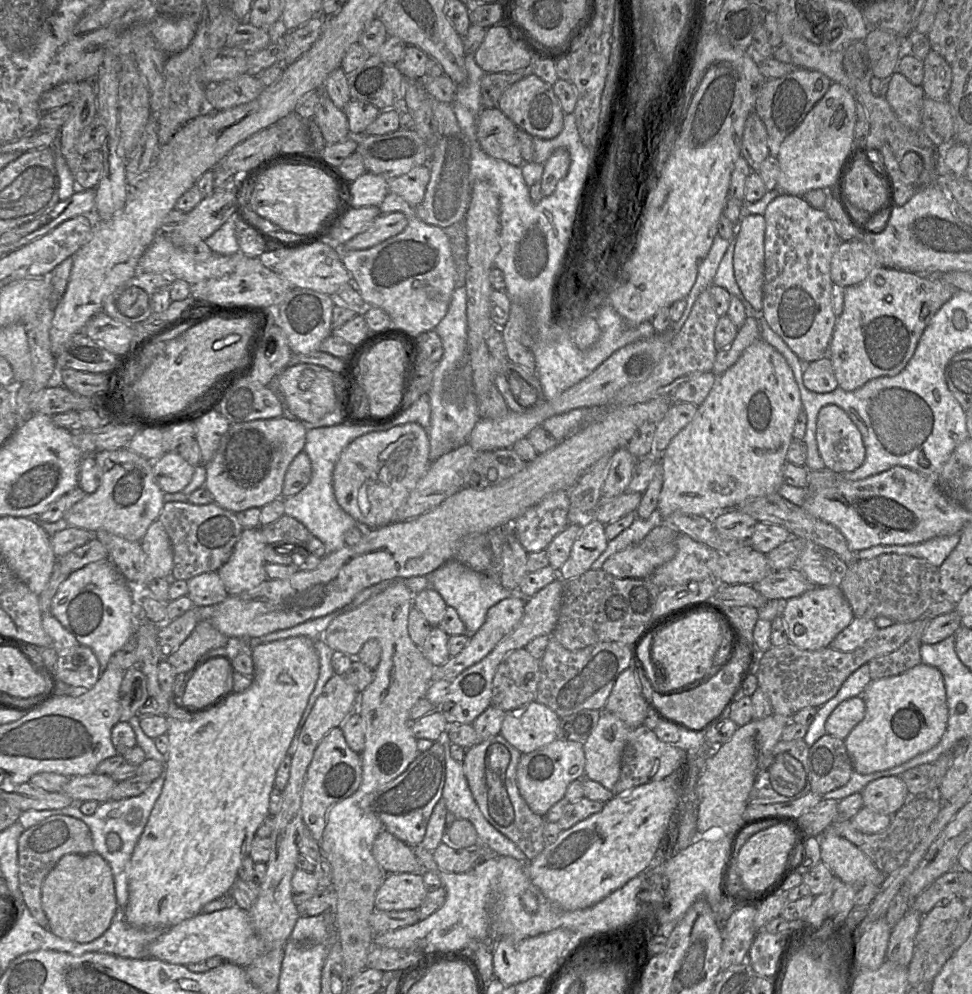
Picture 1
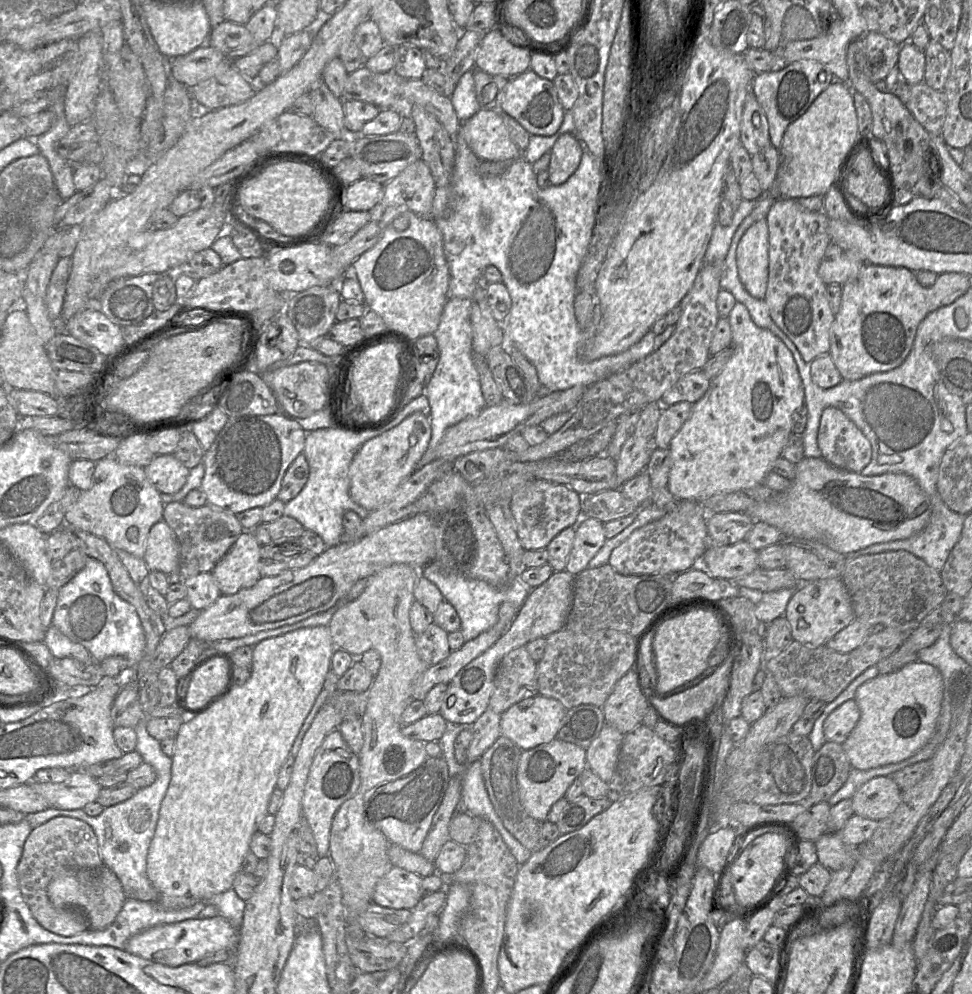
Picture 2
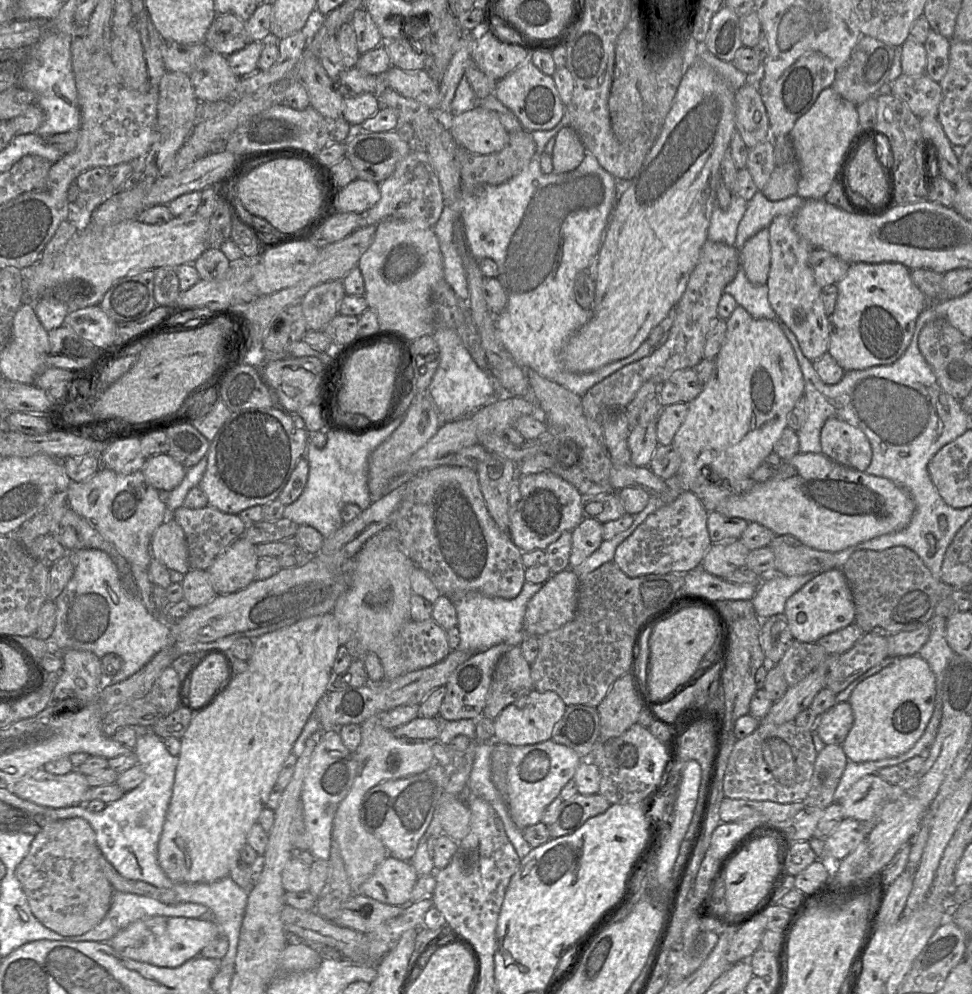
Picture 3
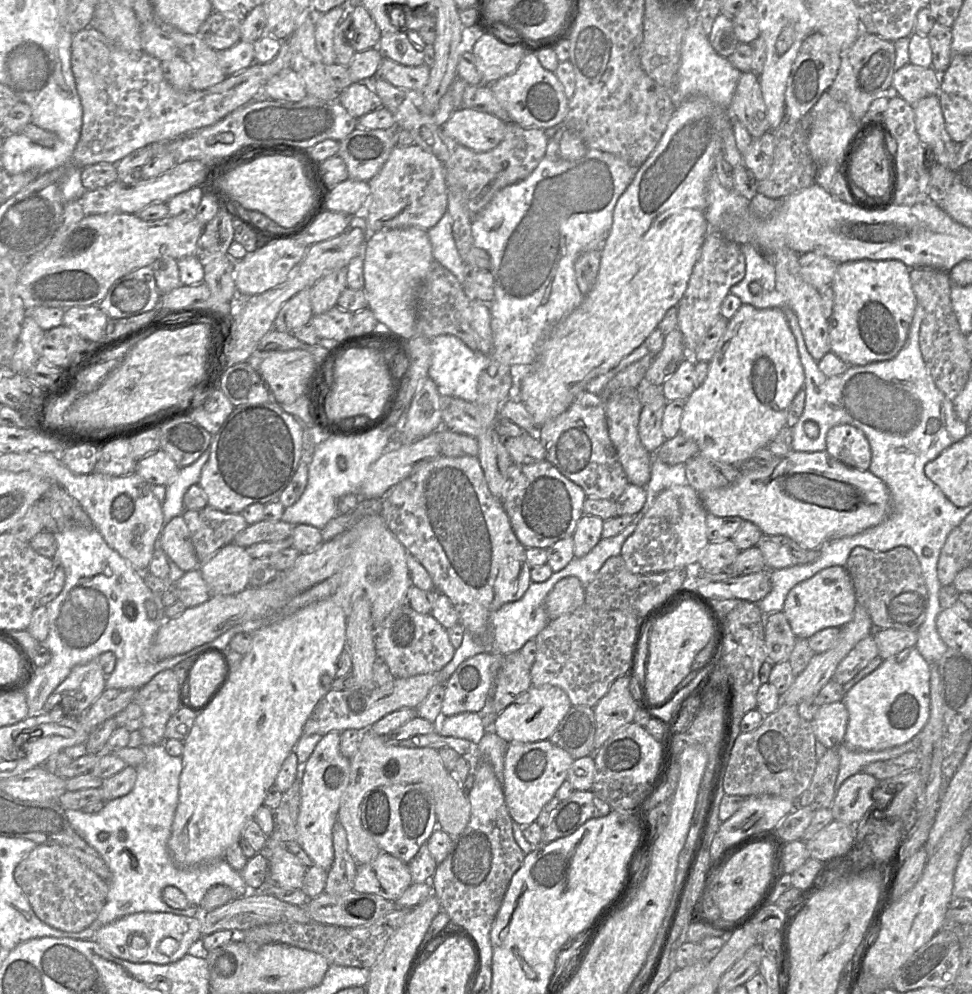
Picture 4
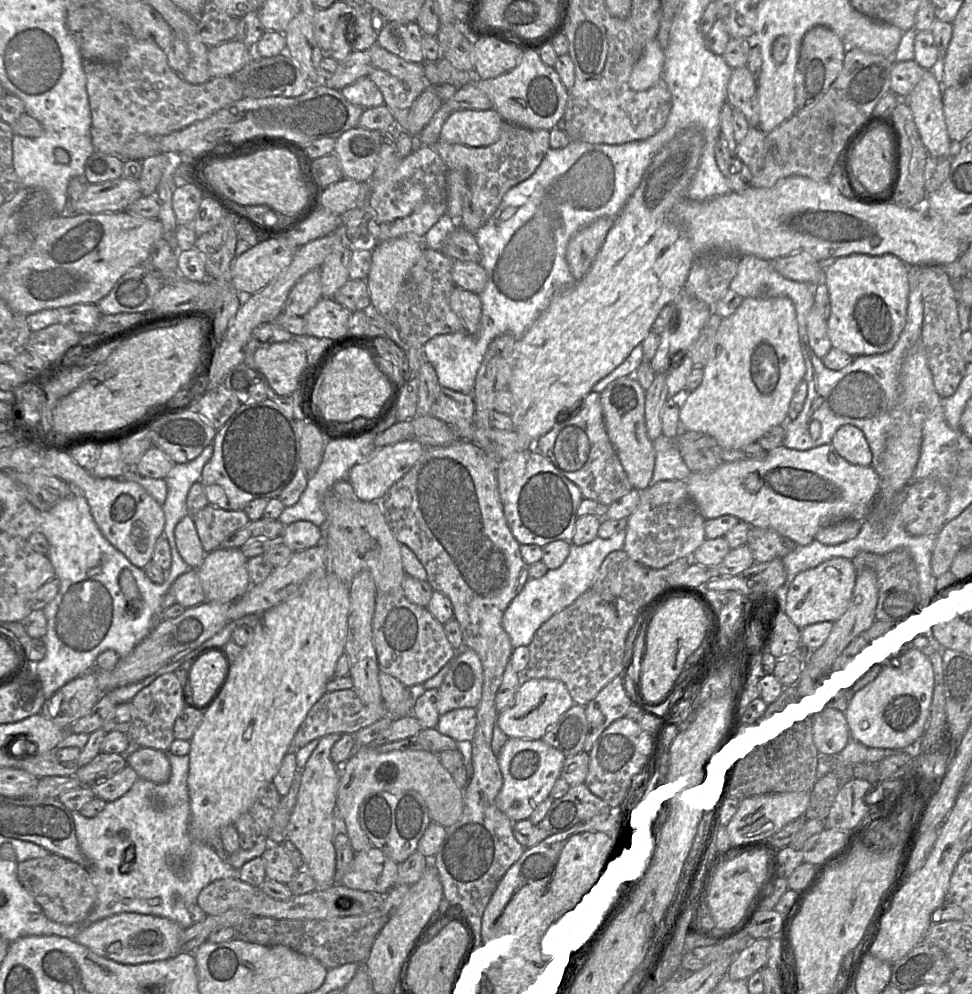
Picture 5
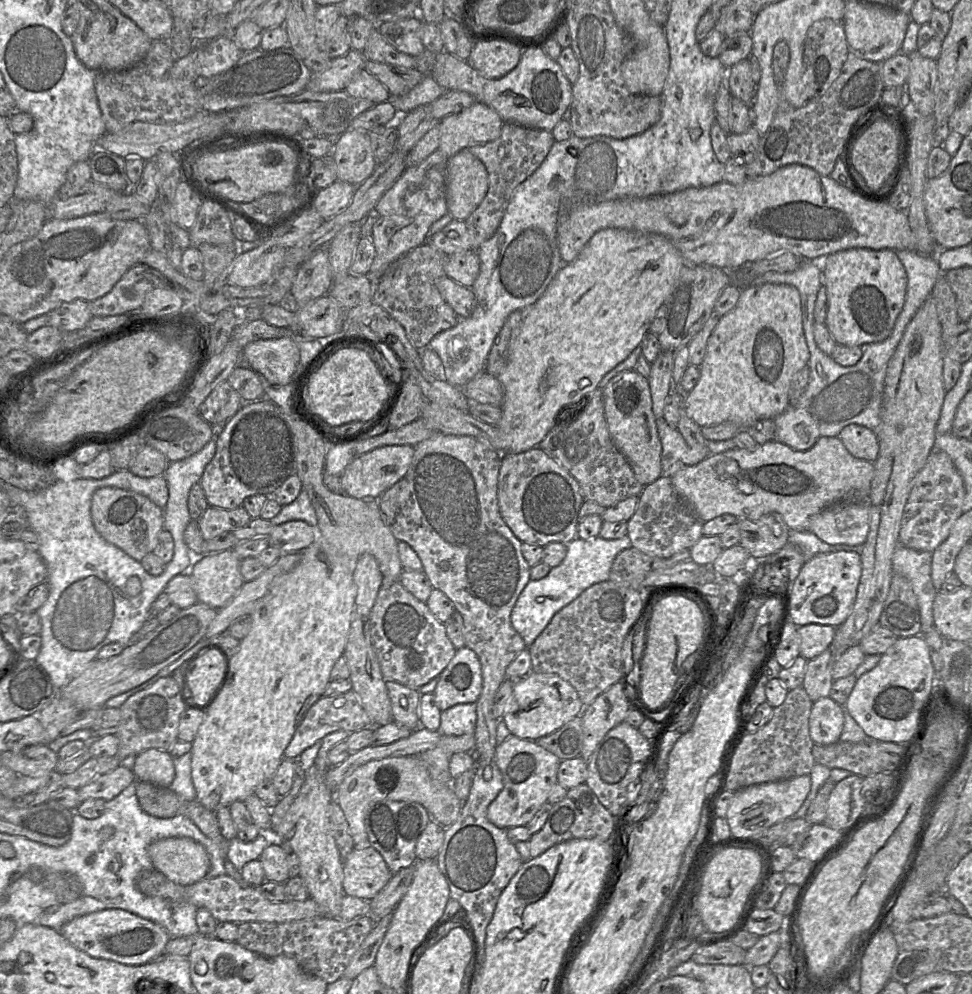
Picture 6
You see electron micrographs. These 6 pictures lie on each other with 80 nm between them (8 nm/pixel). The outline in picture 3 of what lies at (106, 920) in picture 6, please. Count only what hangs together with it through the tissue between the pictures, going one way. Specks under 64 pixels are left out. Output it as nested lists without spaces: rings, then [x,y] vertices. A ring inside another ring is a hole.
[[[154,916],[129,924],[108,942],[102,943],[108,943],[115,951],[132,960],[149,963],[157,967],[176,968],[199,956],[202,949],[219,936],[219,927],[212,921],[202,921],[197,918]]]

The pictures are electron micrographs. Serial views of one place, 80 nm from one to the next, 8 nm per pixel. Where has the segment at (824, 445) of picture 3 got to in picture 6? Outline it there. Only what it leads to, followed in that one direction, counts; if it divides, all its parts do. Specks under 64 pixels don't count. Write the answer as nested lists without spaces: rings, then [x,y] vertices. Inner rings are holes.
[[[849,424],[840,431],[838,438],[853,457],[871,463],[877,459],[879,442],[876,433],[871,429]]]

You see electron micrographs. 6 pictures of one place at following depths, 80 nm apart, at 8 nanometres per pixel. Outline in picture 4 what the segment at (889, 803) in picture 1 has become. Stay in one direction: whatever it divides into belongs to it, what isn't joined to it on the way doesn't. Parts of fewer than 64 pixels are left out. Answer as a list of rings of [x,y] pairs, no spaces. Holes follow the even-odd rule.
[[[859,772],[846,779],[837,790],[830,807],[835,821],[858,824],[873,805],[872,793],[880,781]]]

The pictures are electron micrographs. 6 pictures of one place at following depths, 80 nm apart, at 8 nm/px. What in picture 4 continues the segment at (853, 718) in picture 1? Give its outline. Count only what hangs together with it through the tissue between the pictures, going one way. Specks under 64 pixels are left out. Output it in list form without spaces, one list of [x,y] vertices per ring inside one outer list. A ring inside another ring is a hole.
[[[840,701],[821,705],[811,724],[817,741],[827,749],[838,748],[844,741],[848,725],[848,711],[845,704]]]

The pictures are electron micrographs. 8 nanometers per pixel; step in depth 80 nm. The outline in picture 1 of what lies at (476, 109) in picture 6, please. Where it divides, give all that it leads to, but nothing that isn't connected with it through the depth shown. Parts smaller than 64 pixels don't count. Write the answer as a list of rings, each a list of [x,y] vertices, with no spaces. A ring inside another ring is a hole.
[[[498,107],[483,108],[477,116],[477,137],[490,156],[522,167],[524,159],[517,138],[517,125]]]

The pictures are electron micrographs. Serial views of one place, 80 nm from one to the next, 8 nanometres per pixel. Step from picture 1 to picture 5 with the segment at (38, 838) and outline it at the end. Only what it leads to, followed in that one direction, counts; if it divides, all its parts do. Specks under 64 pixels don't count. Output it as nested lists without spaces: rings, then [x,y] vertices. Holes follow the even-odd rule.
[[[57,854],[25,860],[18,865],[17,877],[22,886],[41,906],[52,921],[64,925],[81,922],[93,910],[97,890],[88,870],[82,865]]]

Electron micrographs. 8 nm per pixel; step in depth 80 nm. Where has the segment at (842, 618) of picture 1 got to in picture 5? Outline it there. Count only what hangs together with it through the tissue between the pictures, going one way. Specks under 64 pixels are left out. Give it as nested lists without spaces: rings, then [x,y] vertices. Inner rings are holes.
[[[842,557],[827,560],[795,577],[786,595],[784,612],[799,630],[816,623],[834,624],[850,606],[856,578],[857,570],[852,560]]]

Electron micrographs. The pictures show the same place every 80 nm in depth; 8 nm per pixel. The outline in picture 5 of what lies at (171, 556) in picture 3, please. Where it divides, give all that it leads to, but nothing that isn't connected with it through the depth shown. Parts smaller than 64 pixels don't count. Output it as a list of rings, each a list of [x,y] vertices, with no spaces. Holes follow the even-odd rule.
[[[186,515],[177,523],[174,537],[180,556],[191,569],[197,569],[201,565],[206,552],[202,547],[191,515]]]

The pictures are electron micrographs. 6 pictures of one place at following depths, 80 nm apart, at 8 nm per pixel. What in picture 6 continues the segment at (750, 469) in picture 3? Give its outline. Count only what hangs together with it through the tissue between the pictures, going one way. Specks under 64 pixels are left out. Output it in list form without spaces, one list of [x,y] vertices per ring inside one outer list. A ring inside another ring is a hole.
[[[761,284],[740,288],[735,308],[720,317],[708,339],[706,352],[698,367],[700,377],[694,388],[683,394],[686,415],[700,428],[730,421],[747,429],[759,420],[774,419],[789,407],[789,389],[794,375],[807,366],[806,344],[800,304],[796,288],[789,285]]]

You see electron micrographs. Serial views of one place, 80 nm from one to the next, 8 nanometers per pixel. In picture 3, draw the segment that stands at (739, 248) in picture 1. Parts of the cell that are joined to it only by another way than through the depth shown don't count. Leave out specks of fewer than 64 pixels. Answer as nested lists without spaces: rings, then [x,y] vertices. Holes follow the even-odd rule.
[[[764,228],[749,238],[739,250],[739,265],[754,286],[765,285],[770,270],[769,230]]]

